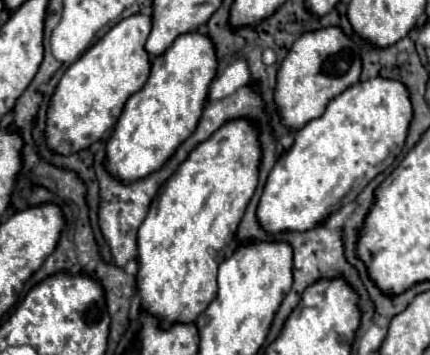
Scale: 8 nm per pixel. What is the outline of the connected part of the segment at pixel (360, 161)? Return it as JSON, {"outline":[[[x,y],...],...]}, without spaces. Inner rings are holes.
{"outline":[[[372,78],[366,82],[358,82],[350,88],[346,88],[340,96],[330,100],[326,112],[310,120],[304,128],[296,132],[292,148],[288,148],[272,168],[266,186],[262,190],[256,218],[258,224],[268,234],[280,234],[280,232],[298,232],[298,230],[310,230],[310,226],[318,226],[318,222],[324,222],[332,212],[332,206],[336,206],[352,188],[352,184],[358,178],[372,178],[380,172],[380,166],[392,164],[404,146],[406,130],[412,120],[412,104],[410,94],[402,82],[390,82],[384,78]]]}

